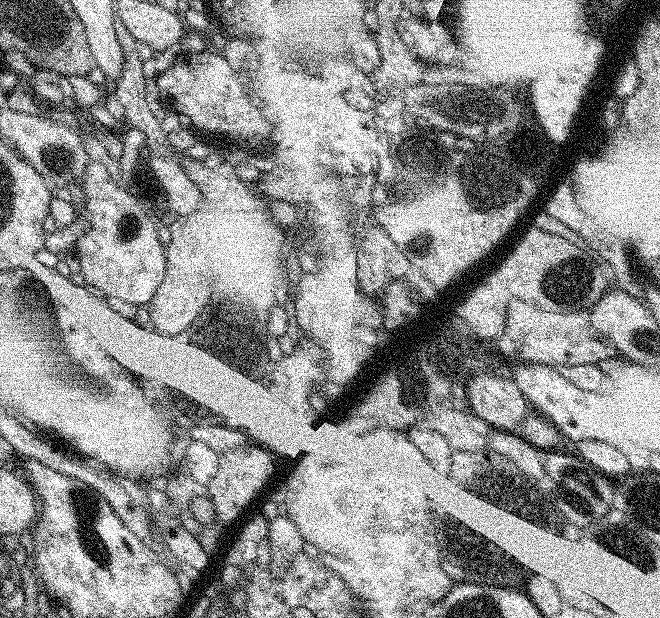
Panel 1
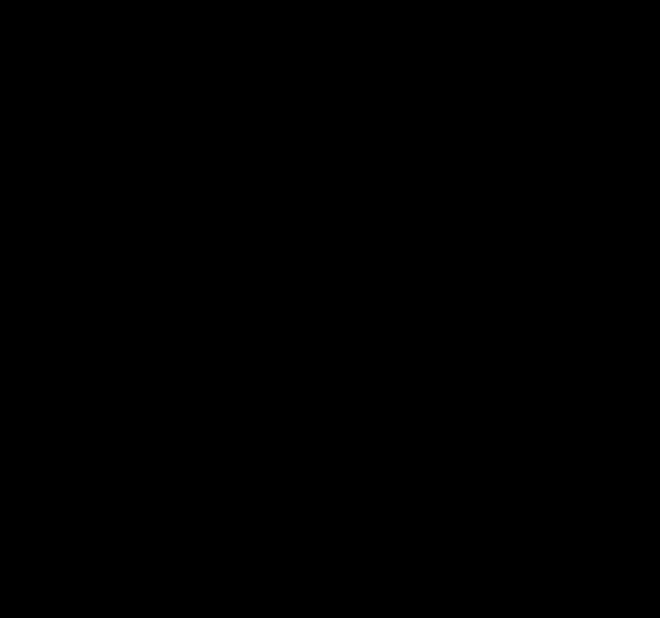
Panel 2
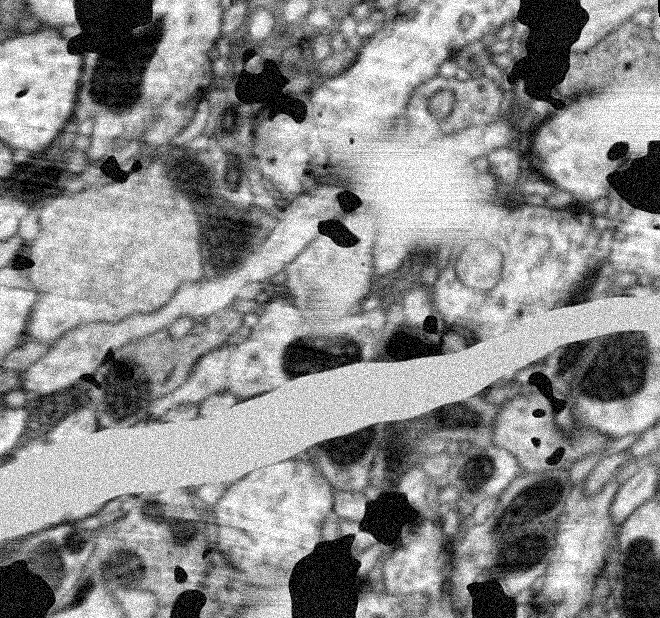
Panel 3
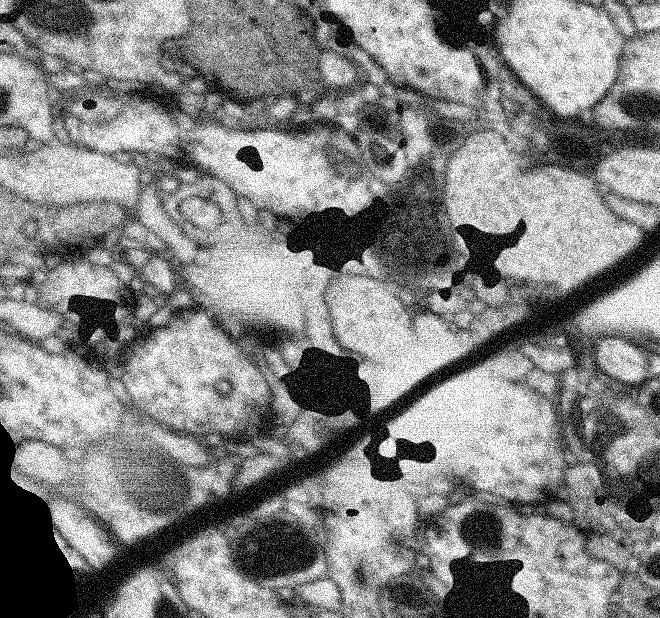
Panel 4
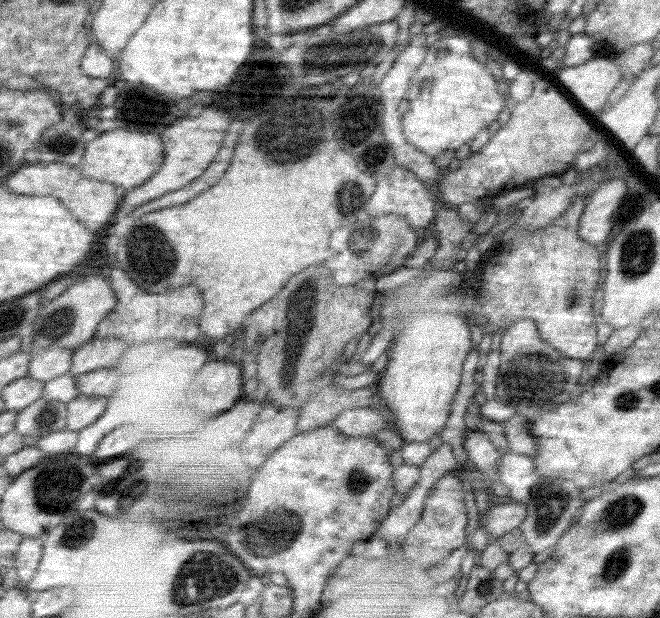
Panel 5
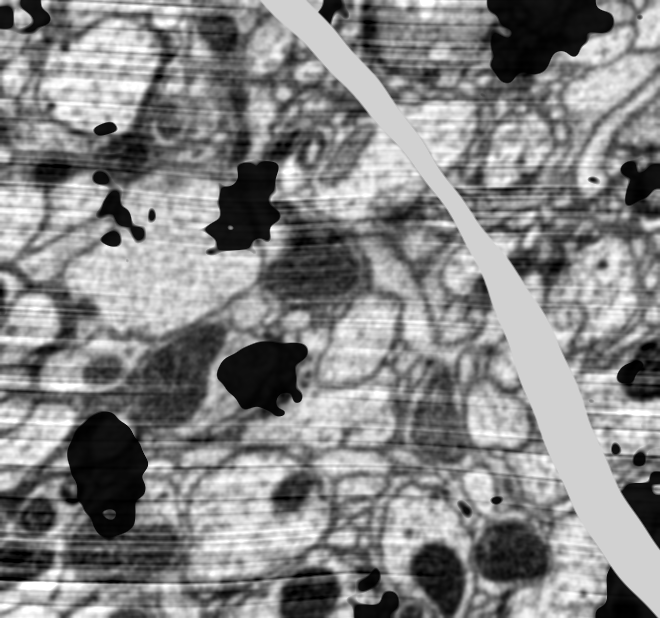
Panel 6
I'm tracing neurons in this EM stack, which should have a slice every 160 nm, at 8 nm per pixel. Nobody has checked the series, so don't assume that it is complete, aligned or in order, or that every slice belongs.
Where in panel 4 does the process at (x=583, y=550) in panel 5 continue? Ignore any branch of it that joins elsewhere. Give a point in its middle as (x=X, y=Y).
(x=197, y=553)

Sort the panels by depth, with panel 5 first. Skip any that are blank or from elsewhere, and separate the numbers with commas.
5, 1, 6, 4, 3

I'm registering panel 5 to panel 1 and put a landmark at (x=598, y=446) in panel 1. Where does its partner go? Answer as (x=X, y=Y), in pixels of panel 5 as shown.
(x=118, y=429)

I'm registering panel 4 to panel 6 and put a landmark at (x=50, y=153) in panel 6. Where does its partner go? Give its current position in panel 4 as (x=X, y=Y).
(x=637, y=115)

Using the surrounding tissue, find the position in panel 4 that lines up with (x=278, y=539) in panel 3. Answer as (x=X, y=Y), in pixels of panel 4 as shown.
(x=492, y=453)

